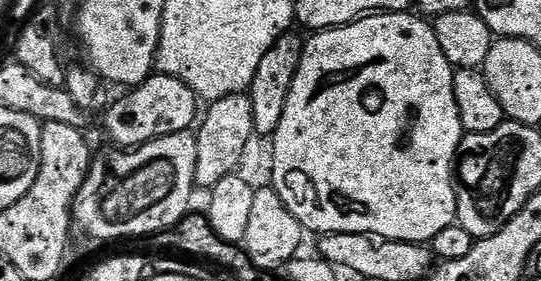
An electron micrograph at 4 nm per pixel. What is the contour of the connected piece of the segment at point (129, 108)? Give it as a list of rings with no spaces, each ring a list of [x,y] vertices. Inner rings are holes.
[[[153,74],[125,91],[121,100],[113,99],[103,113],[104,132],[113,140],[115,147],[120,150],[136,148],[151,140],[157,140],[170,134],[189,131],[197,123],[196,104],[198,97],[186,82],[173,76]]]

